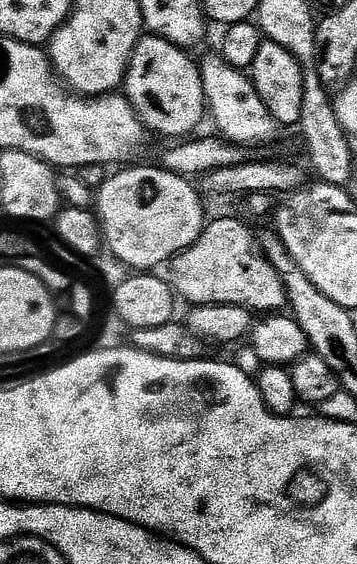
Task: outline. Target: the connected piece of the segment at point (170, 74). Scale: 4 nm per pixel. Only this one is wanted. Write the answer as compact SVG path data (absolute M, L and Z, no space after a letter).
M148 33L136 42L132 59L128 62L128 73L124 76L122 91L147 128L154 127L164 135L188 137L192 135L191 131L203 121L204 115L206 119L206 102L200 69L197 60L192 60L188 55L191 54L185 48L175 47L161 35Z

